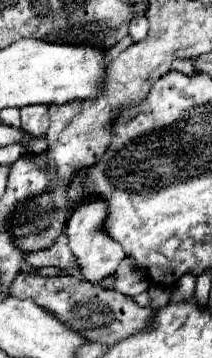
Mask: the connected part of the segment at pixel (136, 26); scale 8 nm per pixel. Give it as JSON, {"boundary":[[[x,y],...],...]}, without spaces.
{"boundary":[[[136,16],[130,24],[130,38],[132,42],[140,42],[148,34],[148,20],[146,16]]]}

